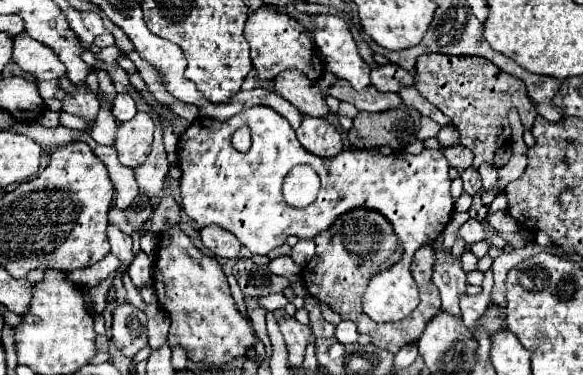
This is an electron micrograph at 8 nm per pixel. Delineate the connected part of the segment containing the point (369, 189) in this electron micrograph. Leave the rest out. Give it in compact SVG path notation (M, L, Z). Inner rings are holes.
M250 107L248 111L244 111L244 115L234 115L232 119L228 119L224 123L216 123L214 119L204 119L204 117L196 119L188 127L188 131L180 137L178 159L180 159L180 169L184 173L182 183L180 183L180 197L182 197L182 209L186 211L186 215L198 227L220 225L222 229L234 233L240 239L240 243L244 247L248 247L250 253L268 255L274 247L284 245L290 235L296 235L298 239L314 239L316 233L332 227L340 215L344 215L352 209L364 207L364 209L384 215L392 223L392 229L396 233L404 253L402 253L402 261L376 273L370 279L370 283L364 291L364 297L362 297L362 309L376 323L400 321L416 309L420 299L418 299L416 281L412 279L412 273L410 273L412 255L416 253L418 247L430 245L438 239L438 235L444 231L444 227L452 219L452 211L454 211L454 201L450 195L452 179L448 177L450 165L440 151L424 149L418 155L410 155L404 151L392 153L392 155L382 155L380 151L358 151L358 149L352 151L350 149L350 151L342 151L340 155L336 155L332 159L320 159L318 155L306 153L300 147L300 143L296 139L296 131L290 127L290 123L282 115L278 115L270 107ZM242 125L248 125L252 129L252 147L246 153L238 153L230 141L232 133ZM298 163L310 165L318 173L318 179L320 179L314 201L304 209L290 207L282 197L284 177Z

